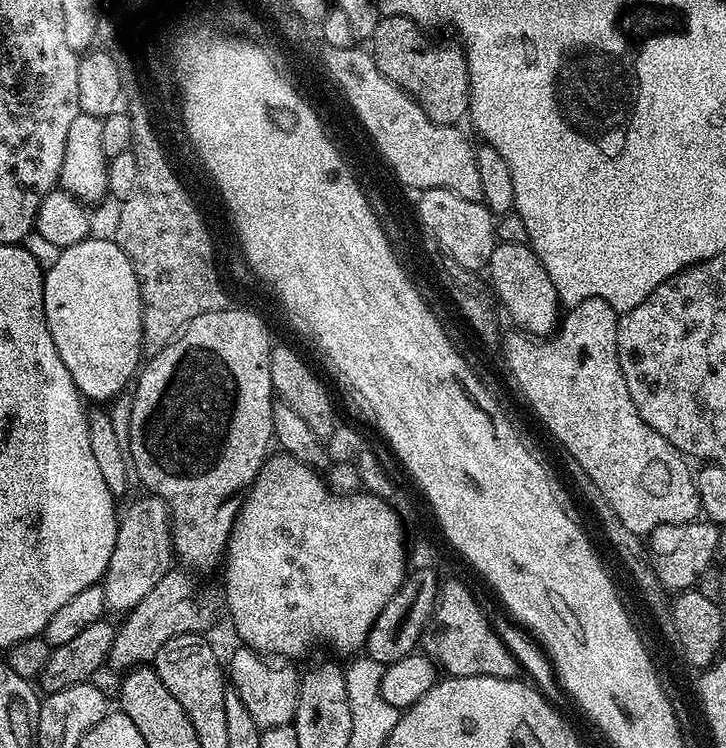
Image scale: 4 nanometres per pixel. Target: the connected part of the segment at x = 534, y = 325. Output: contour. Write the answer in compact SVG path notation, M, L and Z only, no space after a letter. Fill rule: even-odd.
M497 243L494 254L490 254L490 262L486 269L490 287L499 303L508 311L515 327L521 332L527 332L533 338L547 338L556 331L562 319L562 305L558 294L554 290L554 282L550 282L550 274L546 274L546 266L531 250L528 244L502 244Z

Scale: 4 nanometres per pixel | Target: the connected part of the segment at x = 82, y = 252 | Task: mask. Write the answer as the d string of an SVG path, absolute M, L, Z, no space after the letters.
M89 238L60 250L58 262L44 274L44 313L50 338L54 338L54 346L58 346L58 354L66 362L66 370L70 370L70 378L74 378L74 386L85 401L111 402L127 389L124 387L128 383L128 387L133 383L144 348L140 283L130 258L126 258L115 239Z

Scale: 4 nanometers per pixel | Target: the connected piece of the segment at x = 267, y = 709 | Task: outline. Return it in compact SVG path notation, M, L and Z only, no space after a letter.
M236 646L236 649L232 652L232 657L226 660L226 676L230 681L230 687L236 691L238 698L242 698L246 710L250 710L250 718L254 718L254 722L262 730L291 725L295 718L300 694L301 677L288 664L291 663L277 662L275 659L255 652L253 648L245 648L243 646Z

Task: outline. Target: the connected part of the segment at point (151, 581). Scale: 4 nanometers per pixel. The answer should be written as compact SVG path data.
M144 496L132 503L125 512L123 509L119 517L114 553L110 556L102 581L105 607L109 611L120 612L119 614L132 611L138 602L142 602L154 590L159 579L171 571L174 562L168 505L157 496Z

